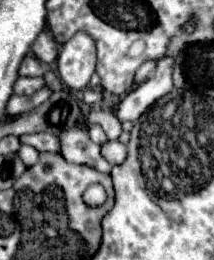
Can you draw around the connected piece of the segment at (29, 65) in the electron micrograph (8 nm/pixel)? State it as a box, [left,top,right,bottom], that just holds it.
[20,56,44,76]

